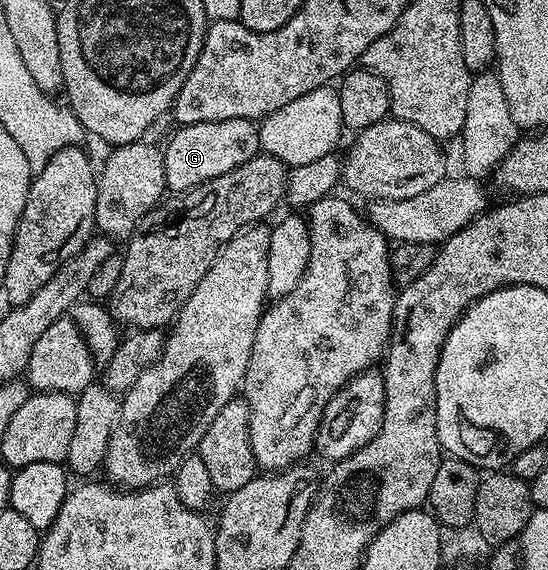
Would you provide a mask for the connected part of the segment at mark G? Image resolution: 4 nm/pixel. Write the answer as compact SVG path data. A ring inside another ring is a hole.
M226 118L222 122L198 122L185 124L175 129L177 132L168 140L168 145L163 145L164 165L166 166L165 189L169 193L188 192L200 184L210 182L222 174L230 174L242 162L250 162L250 158L261 155L260 129L255 123L246 118Z

